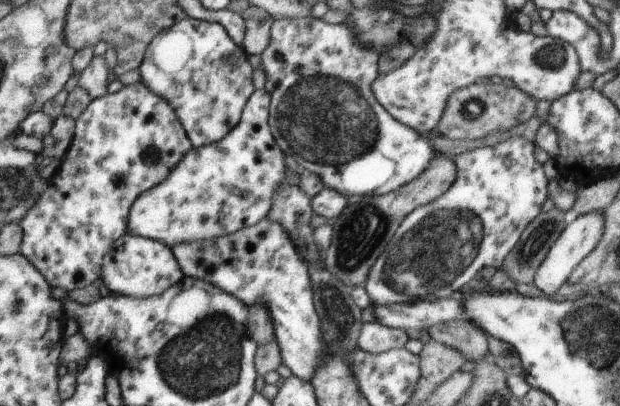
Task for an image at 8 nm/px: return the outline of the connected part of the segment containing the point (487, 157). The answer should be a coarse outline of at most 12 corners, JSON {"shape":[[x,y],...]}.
{"shape":[[535,142],[453,157],[368,272],[375,306],[499,269],[548,196]]}

